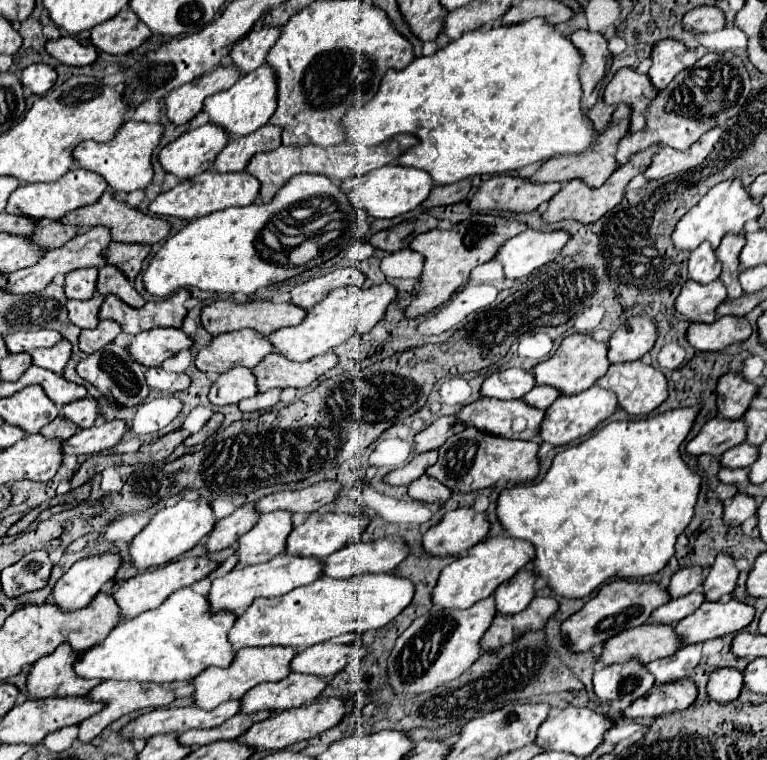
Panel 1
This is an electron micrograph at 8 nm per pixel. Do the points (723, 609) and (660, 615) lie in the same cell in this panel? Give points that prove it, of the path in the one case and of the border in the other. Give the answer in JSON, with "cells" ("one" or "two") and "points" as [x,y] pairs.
{"cells":"two","points":[[675,627],[675,625],[678,624],[680,620],[683,620],[684,618],[686,618],[686,616],[693,614],[705,601]]}

